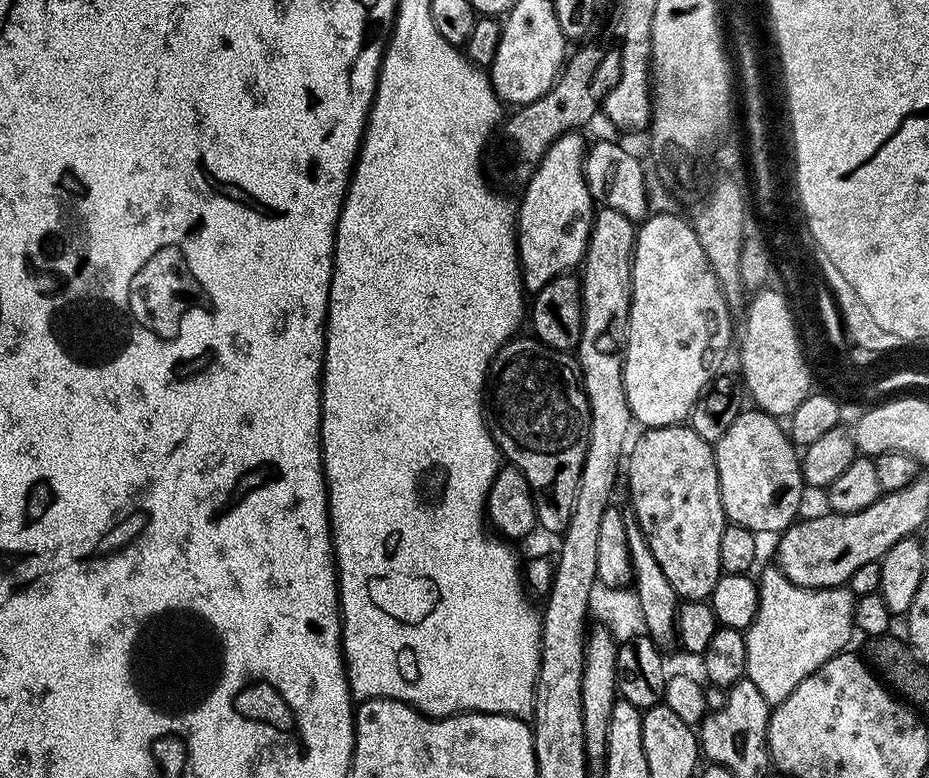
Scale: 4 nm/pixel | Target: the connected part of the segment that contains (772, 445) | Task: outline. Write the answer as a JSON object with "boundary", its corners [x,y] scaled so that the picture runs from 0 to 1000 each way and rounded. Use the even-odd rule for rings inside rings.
{"boundary":[[[798,528],[790,548],[769,572],[779,661],[787,672],[803,676],[808,684],[840,686],[862,662],[861,647],[868,634],[863,591],[836,536],[805,528]]]}

